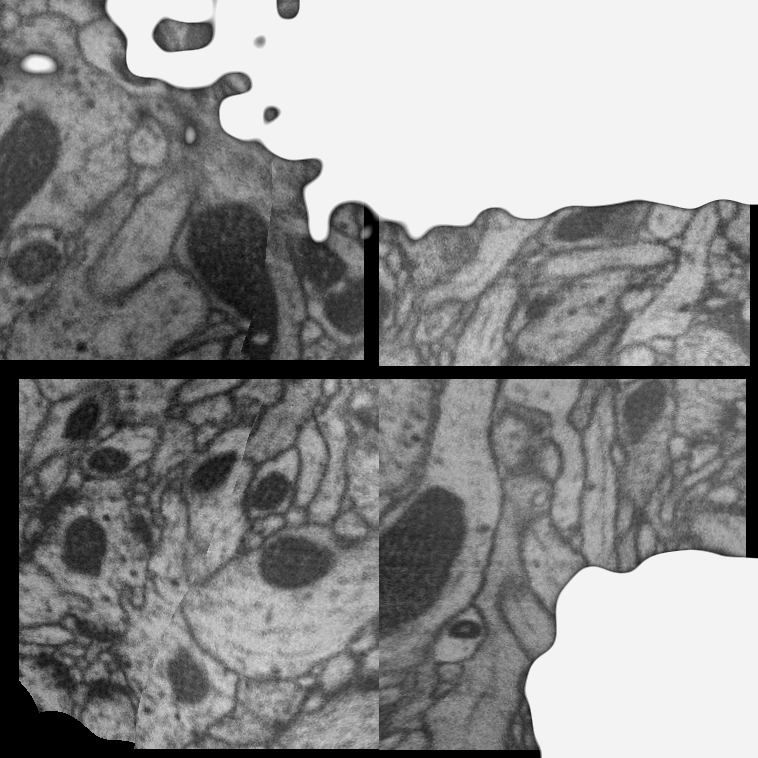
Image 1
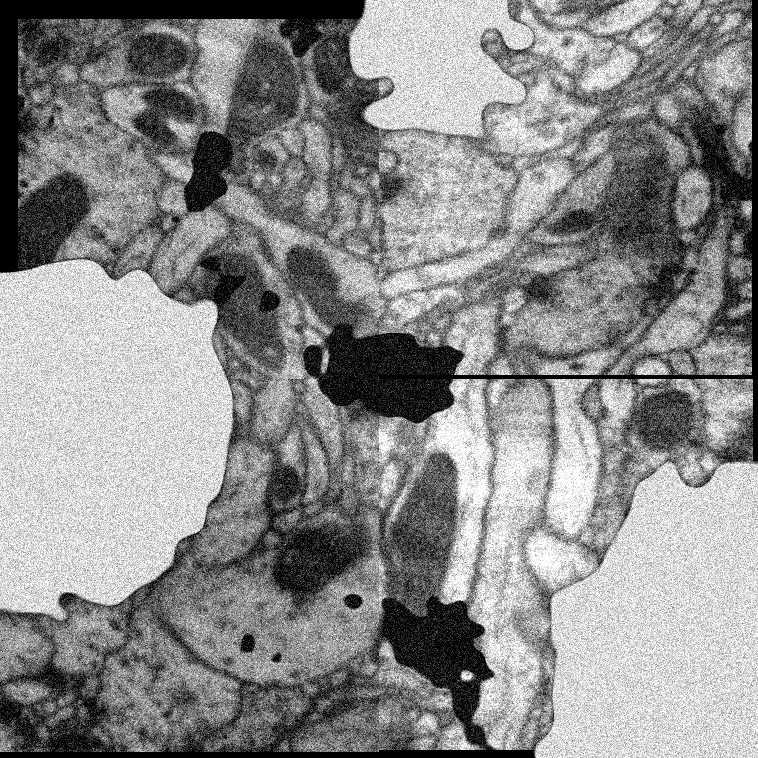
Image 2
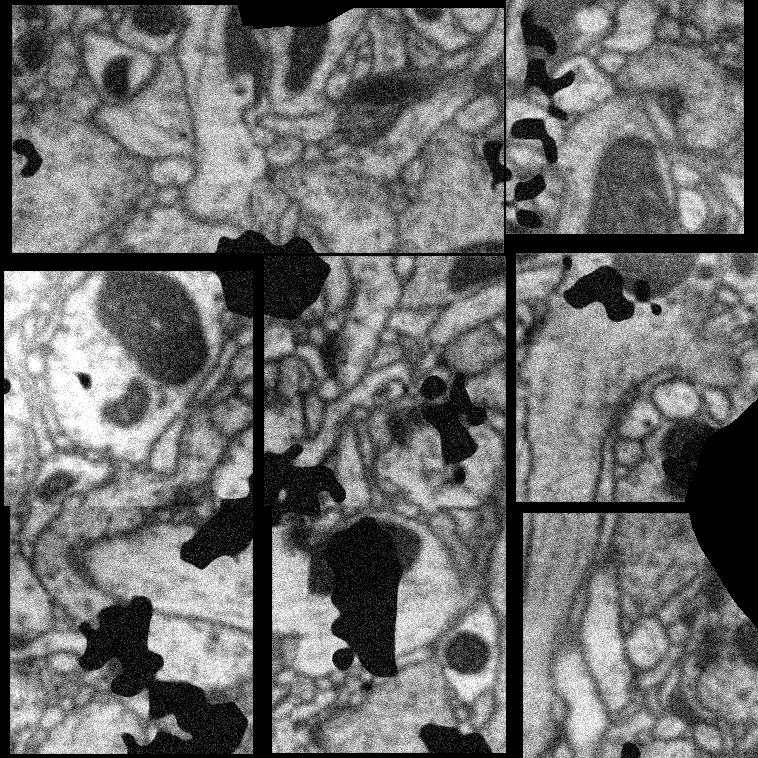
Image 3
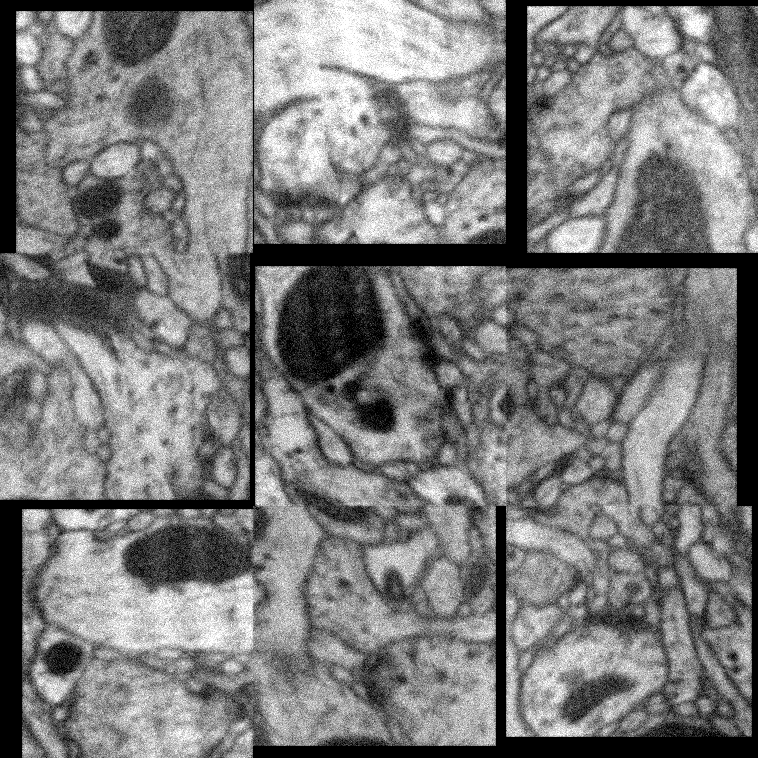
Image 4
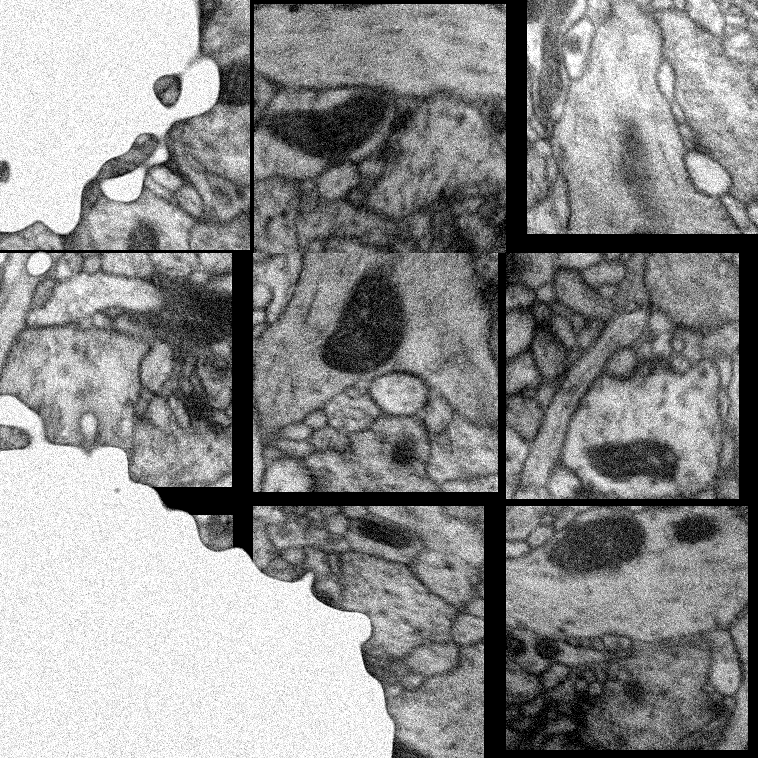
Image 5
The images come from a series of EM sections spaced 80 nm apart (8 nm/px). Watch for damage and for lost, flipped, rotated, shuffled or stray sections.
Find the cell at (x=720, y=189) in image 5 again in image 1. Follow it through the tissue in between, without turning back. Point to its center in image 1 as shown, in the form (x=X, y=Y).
(x=668, y=218)

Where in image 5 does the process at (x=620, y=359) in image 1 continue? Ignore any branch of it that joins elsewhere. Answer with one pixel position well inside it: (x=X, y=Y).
(x=400, y=395)

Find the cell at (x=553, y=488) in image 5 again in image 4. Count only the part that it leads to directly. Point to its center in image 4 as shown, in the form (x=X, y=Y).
(x=684, y=684)

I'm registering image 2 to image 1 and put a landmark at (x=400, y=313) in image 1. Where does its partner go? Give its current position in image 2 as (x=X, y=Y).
(x=379, y=290)

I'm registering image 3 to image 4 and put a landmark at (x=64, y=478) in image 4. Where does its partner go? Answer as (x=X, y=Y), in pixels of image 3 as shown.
(x=448, y=224)

